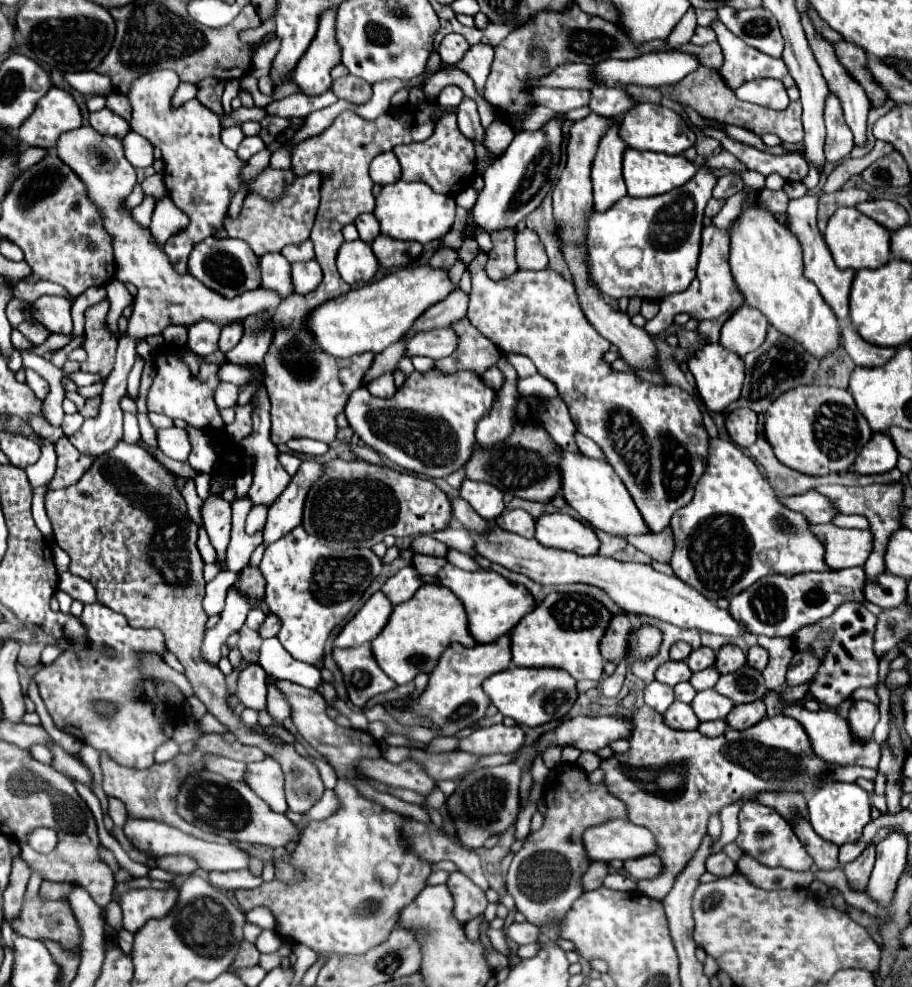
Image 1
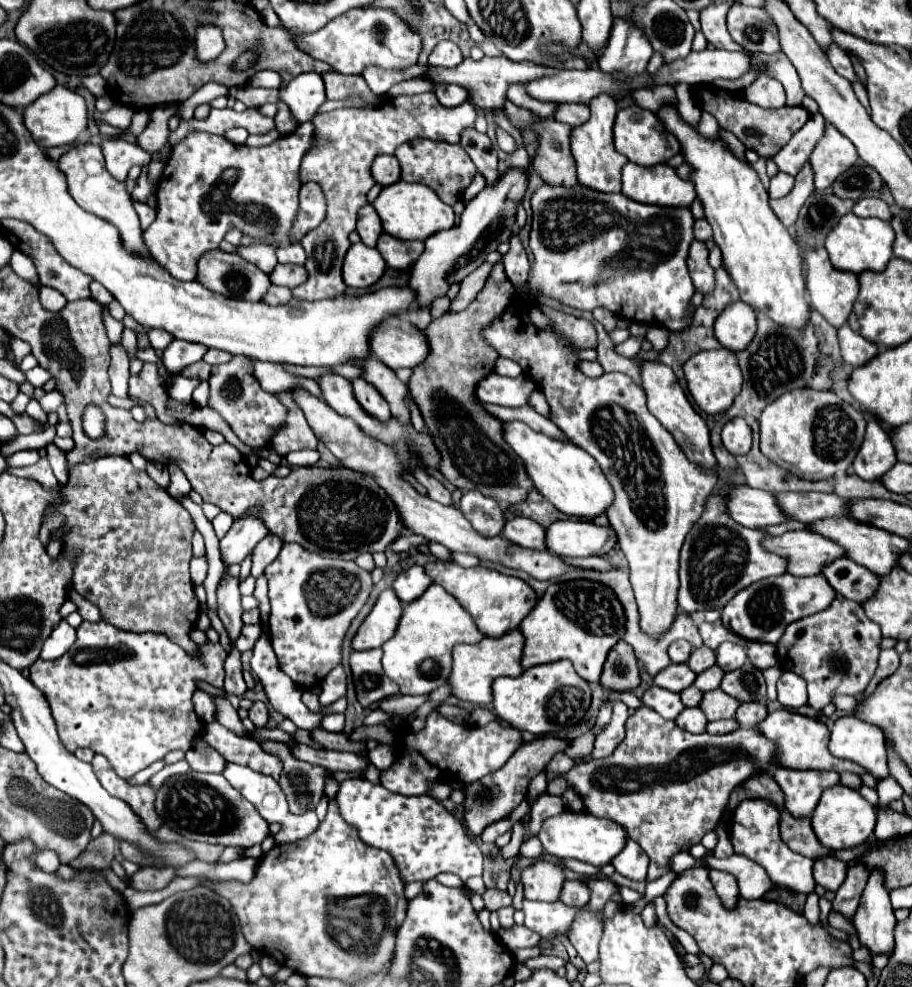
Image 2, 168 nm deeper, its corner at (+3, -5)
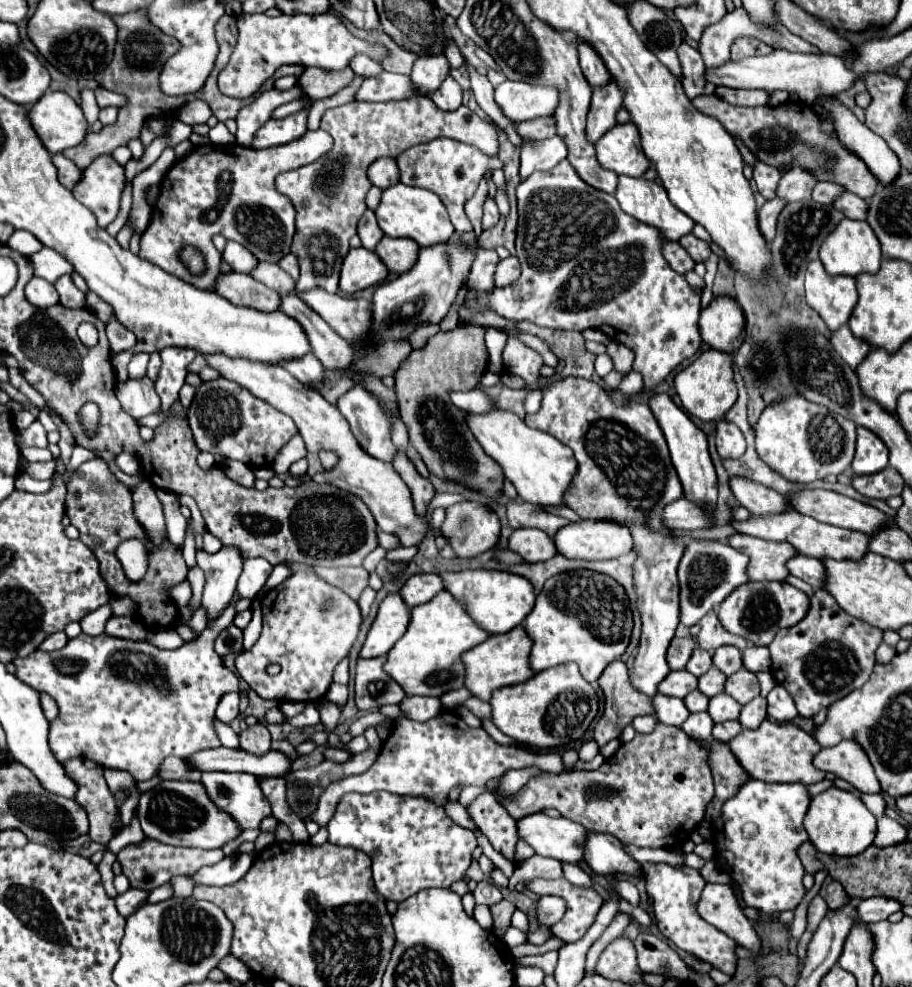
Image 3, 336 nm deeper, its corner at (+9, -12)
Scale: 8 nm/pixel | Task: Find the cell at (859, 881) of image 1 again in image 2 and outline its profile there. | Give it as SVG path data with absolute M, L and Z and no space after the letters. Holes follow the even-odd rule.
M864 862L850 864L846 880L842 882L840 890L836 892L836 898L832 900L832 908L836 912L844 914L848 920L852 920L852 916L858 908L862 890L864 890L866 880L868 880L868 874L870 874L870 870L868 870L868 866L864 866Z

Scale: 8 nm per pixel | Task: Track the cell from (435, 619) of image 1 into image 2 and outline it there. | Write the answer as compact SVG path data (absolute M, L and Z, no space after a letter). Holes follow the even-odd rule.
M432 584L420 598L404 606L400 624L394 636L382 644L382 668L400 686L402 694L430 694L448 682L448 674L452 668L452 646L454 644L476 644L484 638L476 628L472 616L458 604L454 596L450 596L442 586Z

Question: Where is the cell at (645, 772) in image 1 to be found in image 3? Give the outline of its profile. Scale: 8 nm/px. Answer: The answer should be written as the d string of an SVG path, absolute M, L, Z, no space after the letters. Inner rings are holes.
M658 723L650 735L636 735L630 743L624 743L612 757L608 757L596 771L572 771L566 775L542 773L532 777L512 799L496 797L496 801L520 819L530 813L538 813L544 807L554 807L562 817L580 823L590 831L604 831L618 837L622 843L636 847L662 847L680 849L688 835L692 835L698 823L704 819L706 805L714 799L714 781L706 761L706 749L692 741L680 727Z

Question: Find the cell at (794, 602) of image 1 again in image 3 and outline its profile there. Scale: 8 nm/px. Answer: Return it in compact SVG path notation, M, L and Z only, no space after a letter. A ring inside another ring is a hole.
M758 581L758 583L746 583L734 589L726 601L718 607L718 617L722 625L734 633L744 637L746 641L752 641L754 645L770 645L774 635L784 627L794 627L800 623L810 607L810 599L800 589L788 585L788 583L770 583L770 581Z

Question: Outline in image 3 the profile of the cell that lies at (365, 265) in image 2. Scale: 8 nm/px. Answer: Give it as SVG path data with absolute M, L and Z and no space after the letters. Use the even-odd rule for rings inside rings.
M364 247L350 249L348 255L344 257L340 271L340 291L342 293L362 291L366 287L382 283L386 275L388 267L380 261L380 257L374 251L368 251Z

